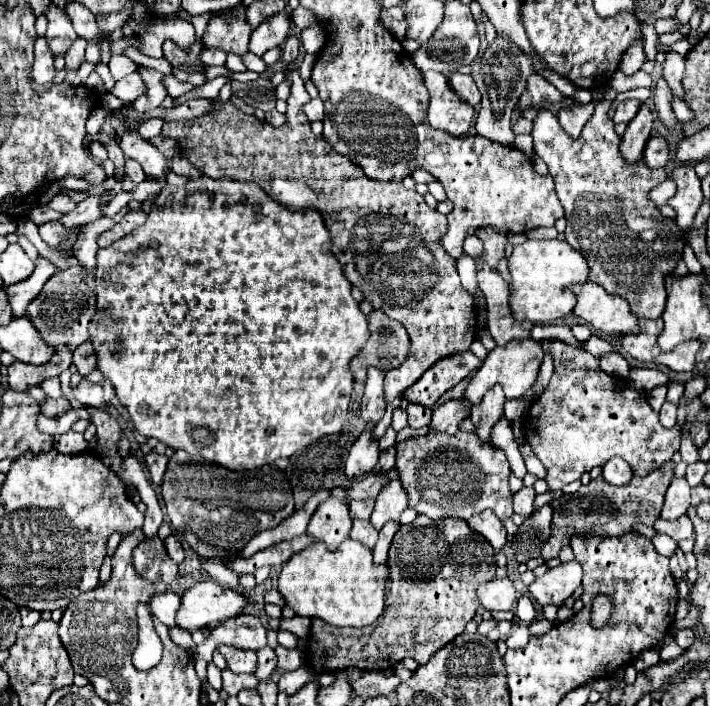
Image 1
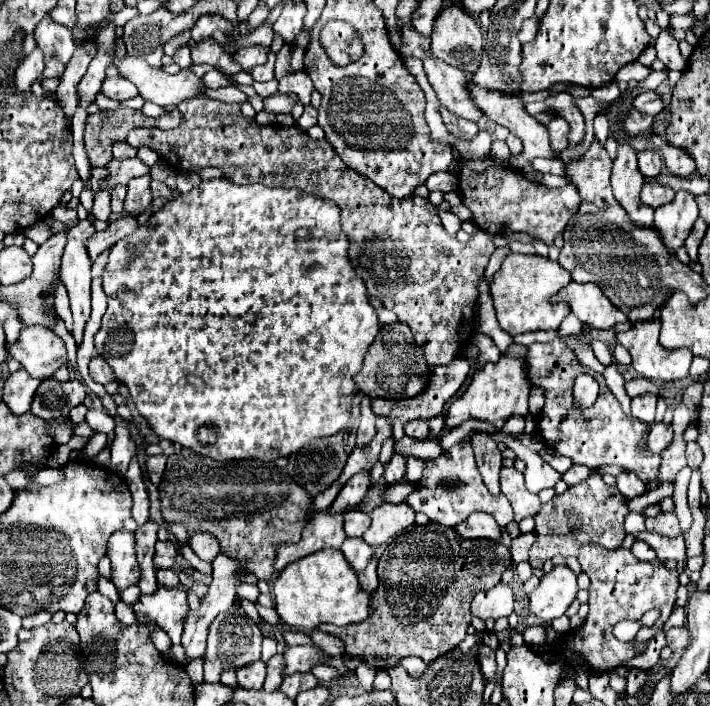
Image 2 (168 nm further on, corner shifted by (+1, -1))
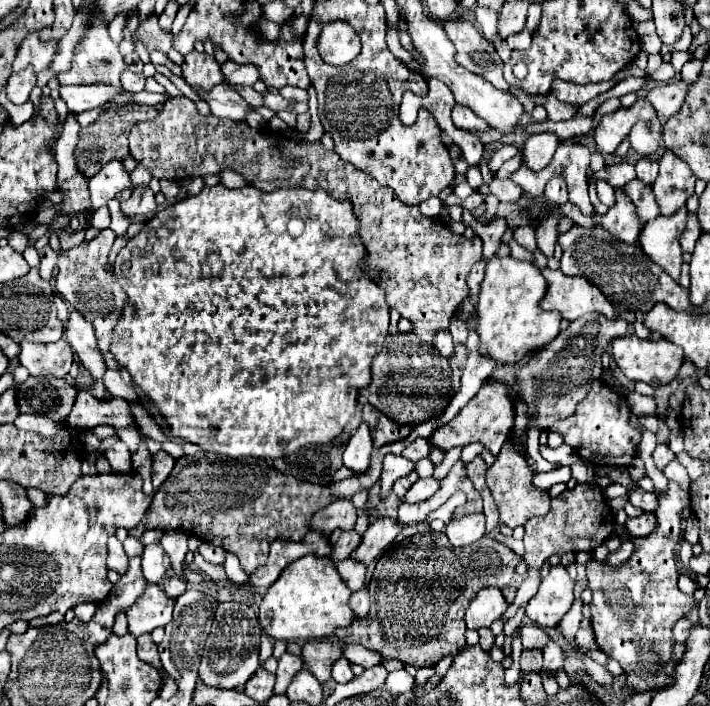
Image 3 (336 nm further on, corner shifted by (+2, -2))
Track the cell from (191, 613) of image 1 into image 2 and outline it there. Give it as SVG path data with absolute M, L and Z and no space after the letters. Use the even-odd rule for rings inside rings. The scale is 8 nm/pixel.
M160 586L152 596L140 596L134 612L138 616L138 622L156 622L170 634L174 644L180 644L184 620L188 614L188 592L182 588Z

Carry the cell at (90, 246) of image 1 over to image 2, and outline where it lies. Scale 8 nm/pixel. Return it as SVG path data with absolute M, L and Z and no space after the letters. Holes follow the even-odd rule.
M86 220L84 224L76 224L68 234L68 244L62 254L60 278L70 296L70 308L74 314L74 340L82 342L84 326L90 316L90 268L92 260L86 250L86 240L94 234L94 226Z

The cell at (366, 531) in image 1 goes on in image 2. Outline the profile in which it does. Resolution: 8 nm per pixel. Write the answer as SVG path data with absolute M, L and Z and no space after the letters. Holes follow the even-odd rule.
M346 538L340 550L344 552L346 560L352 564L352 568L354 568L358 574L366 568L368 560L370 560L372 554L374 554L374 548L368 546L362 538Z

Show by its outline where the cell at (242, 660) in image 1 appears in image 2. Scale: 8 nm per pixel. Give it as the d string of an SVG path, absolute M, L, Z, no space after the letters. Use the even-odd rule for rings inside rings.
M262 660L236 668L236 676L238 676L238 684L246 690L260 690L264 684L264 676L266 676L266 664Z

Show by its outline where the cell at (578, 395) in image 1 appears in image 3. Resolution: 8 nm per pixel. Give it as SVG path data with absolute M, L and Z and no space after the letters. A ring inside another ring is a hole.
M595 381L591 391L587 393L587 399L579 405L577 413L563 421L557 421L551 427L551 431L559 433L565 439L565 443L571 445L579 453L579 457L583 461L589 461L593 467L629 467L633 463L637 445L641 443L641 433L627 423L629 415L631 409L627 405L627 399L609 385Z

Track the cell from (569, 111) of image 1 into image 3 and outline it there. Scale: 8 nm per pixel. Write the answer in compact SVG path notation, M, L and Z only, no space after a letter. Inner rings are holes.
M539 133L527 139L527 143L523 143L521 153L523 153L523 165L533 169L533 171L541 171L551 163L551 157L555 153L559 145L559 139L553 133Z

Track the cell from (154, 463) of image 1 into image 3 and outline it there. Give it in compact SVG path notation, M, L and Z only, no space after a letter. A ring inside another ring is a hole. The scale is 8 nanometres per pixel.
M159 451L153 457L153 489L157 491L161 487L161 483L167 479L167 475L171 473L175 465L175 459L171 455L167 455L165 451Z

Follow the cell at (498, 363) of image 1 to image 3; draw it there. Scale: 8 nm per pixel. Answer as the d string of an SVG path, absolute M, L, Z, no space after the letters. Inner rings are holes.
M485 381L483 387L479 389L479 393L457 413L455 419L451 419L449 423L439 425L435 429L429 443L441 451L449 451L453 447L465 447L469 443L481 443L481 445L485 445L485 449L489 449L497 457L513 427L513 421L515 421L513 403L505 395L507 395L507 389L503 389L503 383Z

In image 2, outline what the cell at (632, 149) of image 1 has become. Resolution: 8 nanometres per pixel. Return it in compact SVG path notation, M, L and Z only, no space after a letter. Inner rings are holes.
M622 140L618 144L614 168L612 168L612 190L616 200L624 206L630 220L638 226L652 226L654 210L640 202L639 194L644 184L644 176L636 164L636 148Z

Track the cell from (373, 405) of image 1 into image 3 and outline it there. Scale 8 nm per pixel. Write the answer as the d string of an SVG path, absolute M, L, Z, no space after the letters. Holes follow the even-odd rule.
M365 427L365 431L357 431L357 433L351 437L351 441L347 443L347 447L345 447L345 451L343 451L343 465L345 465L347 469L355 471L355 473L365 473L367 467L369 467L371 449L373 449L373 445L371 445L371 437L369 437L367 427Z

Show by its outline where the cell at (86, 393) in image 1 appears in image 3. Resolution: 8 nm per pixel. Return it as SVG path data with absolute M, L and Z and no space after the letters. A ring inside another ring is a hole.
M29 377L23 383L15 385L17 403L21 413L45 415L57 423L63 423L73 409L77 389L67 385L65 379L39 379Z

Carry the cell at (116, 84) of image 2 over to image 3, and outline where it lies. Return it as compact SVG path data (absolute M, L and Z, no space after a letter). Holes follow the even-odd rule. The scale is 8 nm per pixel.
M67 85L59 89L61 99L67 103L69 113L79 115L87 109L95 109L105 105L123 89L111 89L107 85Z

